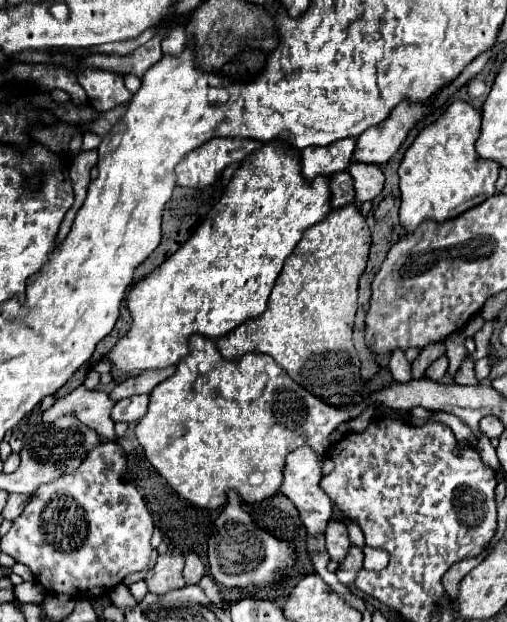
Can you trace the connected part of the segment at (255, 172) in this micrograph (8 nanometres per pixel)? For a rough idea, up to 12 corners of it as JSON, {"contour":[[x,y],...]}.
{"contour":[[291,145],[235,171],[189,241],[137,281],[105,359],[163,369],[193,333],[259,317],[331,211]]}

